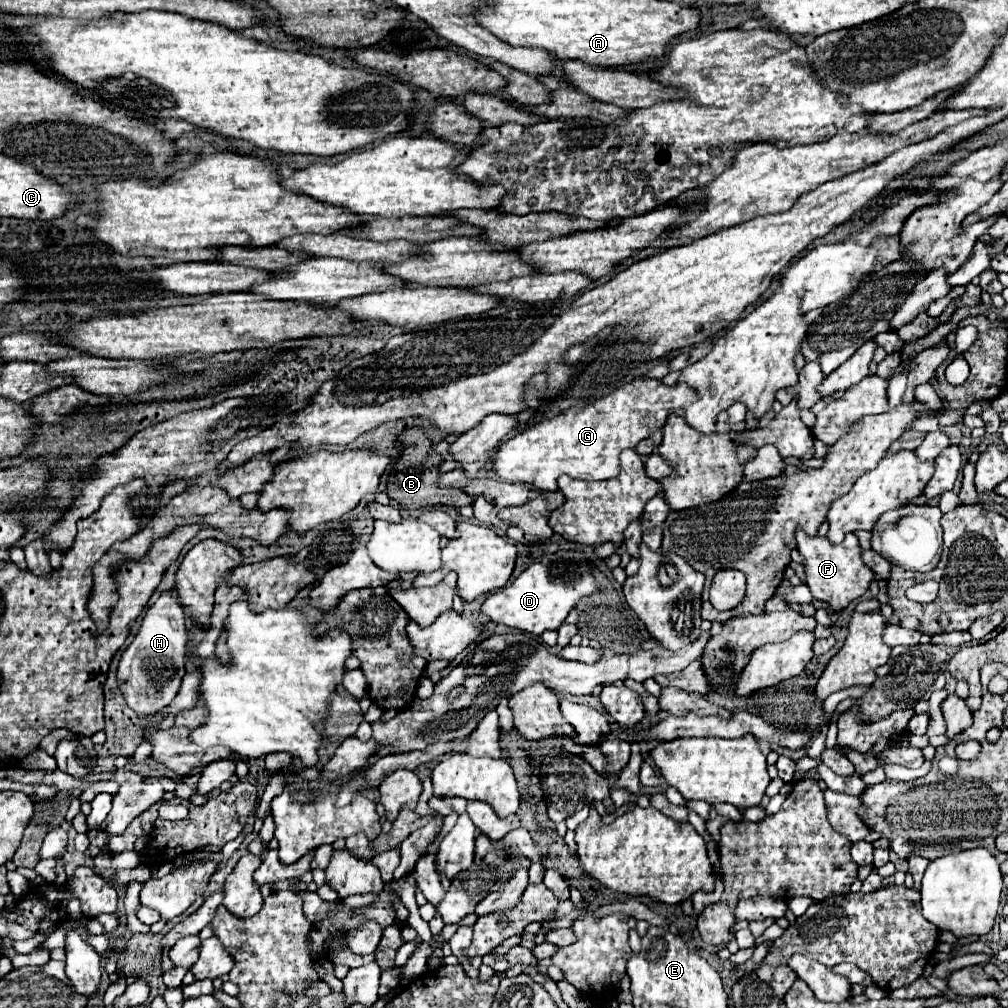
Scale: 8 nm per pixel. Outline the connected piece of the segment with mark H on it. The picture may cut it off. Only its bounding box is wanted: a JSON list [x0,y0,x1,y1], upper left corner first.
[118,590,186,716]

